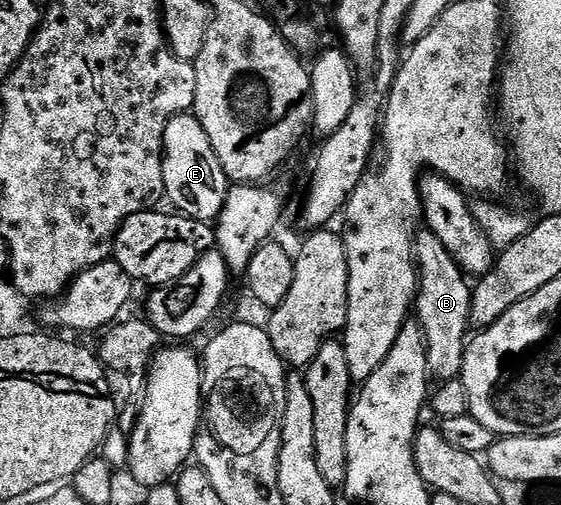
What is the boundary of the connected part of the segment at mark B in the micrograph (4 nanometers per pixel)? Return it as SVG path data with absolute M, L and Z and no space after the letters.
M426 227L415 237L415 266L419 271L419 292L415 294L413 313L427 336L427 368L439 376L440 382L454 381L462 374L467 354L472 286L441 239Z

